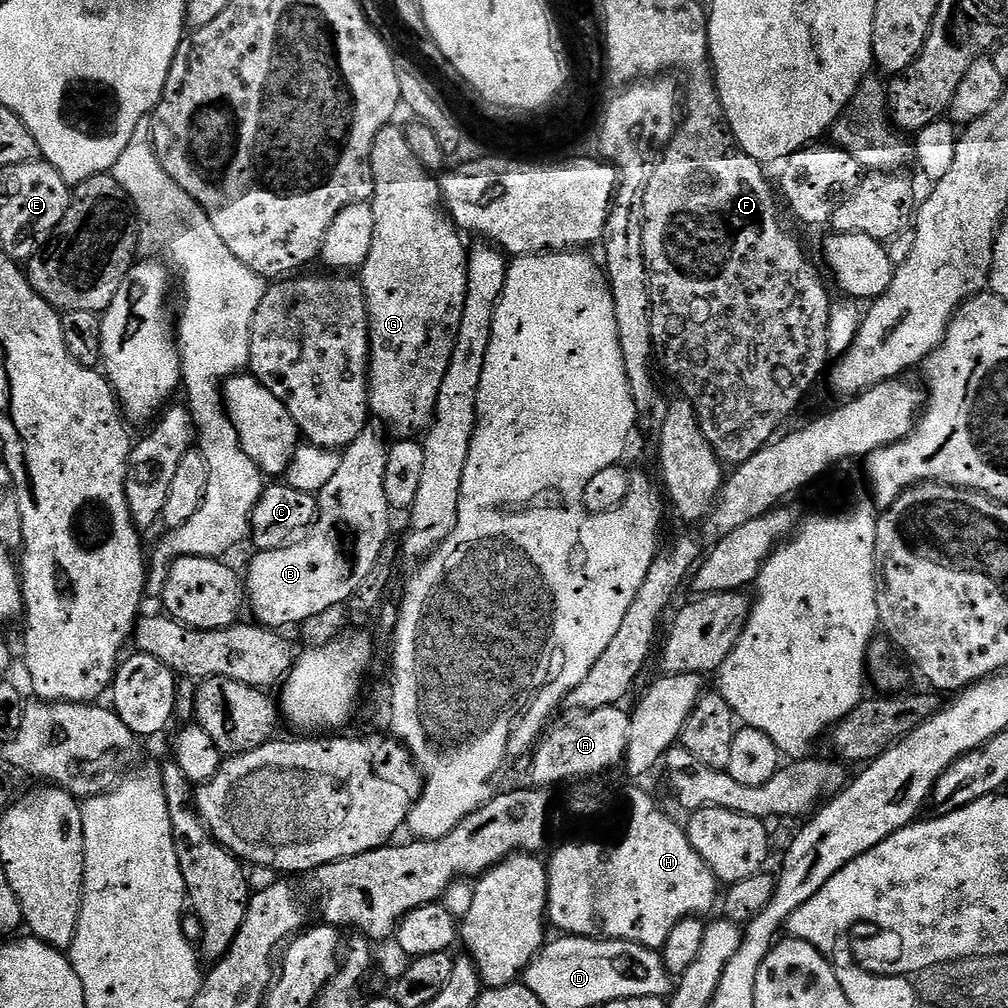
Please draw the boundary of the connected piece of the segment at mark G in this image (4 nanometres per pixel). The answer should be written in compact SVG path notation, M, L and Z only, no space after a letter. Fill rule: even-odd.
M391 123L382 130L378 130L378 138L374 138L374 150L372 151L372 173L374 174L374 194L370 203L374 214L374 242L370 242L370 254L366 254L366 262L358 272L359 279L364 285L364 297L368 307L368 343L370 345L368 406L371 415L377 421L383 422L391 431L393 428L397 432L395 434L397 437L408 438L413 434L423 433L431 425L436 414L438 390L442 390L442 378L446 378L446 370L450 366L450 358L454 354L458 326L462 326L462 310L466 302L466 286L468 285L469 249L464 248L465 237L445 209L444 201L440 195L439 179L414 156L414 151L410 150L410 145L404 137L403 127Z

